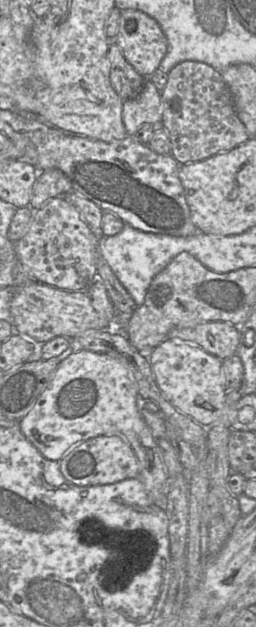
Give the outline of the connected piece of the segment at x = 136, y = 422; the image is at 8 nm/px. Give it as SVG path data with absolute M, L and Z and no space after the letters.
M80 350L71 353L57 366L48 386L37 398L30 411L19 420L23 435L47 459L60 461L71 449L94 437L118 435L133 449L139 462L139 477L152 501L166 510L169 493L169 476L164 464L161 449L150 427L138 409L138 384L125 359L118 359L106 353Z

